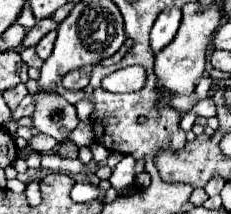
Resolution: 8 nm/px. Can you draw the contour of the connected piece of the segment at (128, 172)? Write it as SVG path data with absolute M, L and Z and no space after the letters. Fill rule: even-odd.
M124 156L120 160L120 164L114 168L114 172L110 176L110 184L114 190L122 192L134 184L134 164L136 164L134 156Z

